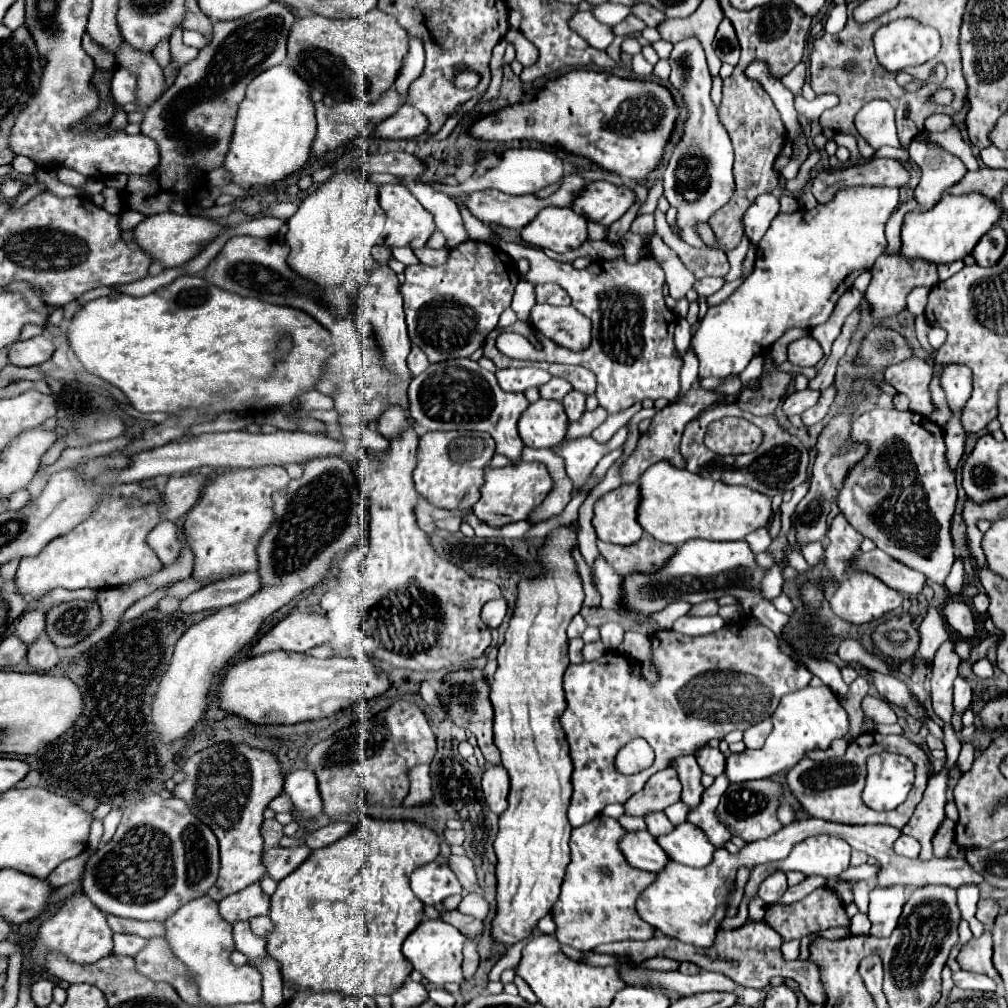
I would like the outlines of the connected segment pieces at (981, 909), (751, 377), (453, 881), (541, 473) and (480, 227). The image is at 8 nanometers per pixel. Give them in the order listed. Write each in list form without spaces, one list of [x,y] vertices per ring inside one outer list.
[[[979,899],[979,903],[977,903],[977,915],[975,917],[989,929],[993,925],[995,917],[997,917],[997,911],[999,911],[997,903],[991,903],[987,899]]]
[[[762,355],[755,356],[746,367],[746,369],[739,375],[741,379],[742,386],[747,388],[746,384],[753,383],[753,381],[757,381],[755,384],[760,384],[758,382],[759,376],[762,374],[763,369],[763,357]]]
[[[442,842],[439,857],[431,863],[417,867],[411,873],[411,891],[423,901],[423,905],[439,905],[443,899],[459,895],[463,891],[459,879],[449,867],[447,853],[451,853],[450,847]]]
[[[519,461],[513,465],[501,467],[501,469],[487,467],[485,483],[481,487],[481,499],[473,505],[473,513],[489,527],[501,529],[509,523],[529,519],[531,511],[545,501],[545,497],[549,495],[551,489],[553,489],[553,477],[549,475],[545,463],[541,463],[541,461],[533,461],[533,463]]]
[[[456,195],[451,196],[451,199],[456,203],[459,213],[461,213],[461,217],[463,217],[463,223],[465,223],[465,227],[467,227],[469,239],[473,239],[473,241],[485,241],[485,243],[487,243],[487,241],[489,241],[489,237],[493,235],[493,233],[491,233],[491,229],[489,229],[487,225],[483,225],[477,217],[473,217],[473,215],[465,209],[462,202]]]

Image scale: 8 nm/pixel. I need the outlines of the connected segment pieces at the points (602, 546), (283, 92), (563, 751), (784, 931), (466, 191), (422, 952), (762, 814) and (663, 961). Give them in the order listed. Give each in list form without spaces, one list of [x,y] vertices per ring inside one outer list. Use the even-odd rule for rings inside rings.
[[[645,535],[641,541],[637,541],[637,545],[629,547],[603,541],[597,541],[597,547],[599,553],[609,561],[609,565],[613,565],[613,569],[617,569],[617,573],[621,575],[661,571],[667,565],[669,557],[673,557],[677,551],[675,545],[661,543],[651,535]]]
[[[287,63],[275,65],[251,81],[247,95],[239,105],[225,169],[237,185],[271,185],[305,165],[313,137],[315,105],[311,101],[309,85]]]
[[[569,527],[557,529],[549,535],[545,547],[541,549],[541,561],[545,563],[545,573],[519,583],[519,597],[515,603],[515,613],[511,617],[509,629],[505,633],[505,643],[499,647],[497,673],[491,679],[491,705],[495,711],[495,745],[501,751],[501,765],[511,777],[509,807],[499,817],[499,833],[495,839],[497,853],[497,915],[493,919],[493,939],[497,939],[497,951],[525,939],[535,929],[537,921],[549,913],[549,905],[557,901],[565,869],[571,861],[569,857],[569,837],[571,823],[567,819],[567,807],[571,801],[571,757],[569,745],[559,725],[559,717],[565,711],[563,693],[563,673],[569,665],[567,657],[567,627],[571,619],[583,607],[583,585],[577,573],[571,549],[577,545],[577,533]]]
[[[819,887],[811,895],[807,895],[805,899],[801,899],[797,903],[767,905],[765,907],[765,923],[771,925],[783,937],[783,941],[791,941],[791,939],[799,939],[809,933],[815,933],[815,931],[825,931],[831,927],[847,927],[849,917],[845,913],[845,905],[837,897],[837,893],[833,893],[833,889],[829,889],[829,887]]]
[[[507,149],[501,157],[501,163],[493,169],[489,169],[481,177],[469,177],[465,183],[461,183],[455,193],[457,195],[471,195],[473,191],[481,189],[499,189],[509,195],[527,195],[527,193],[537,193],[547,185],[557,183],[563,177],[563,161],[545,149]]]
[[[427,919],[427,921],[421,921],[419,927],[405,939],[403,955],[411,961],[413,969],[421,971],[423,977],[435,985],[443,985],[447,981],[463,983],[463,973],[461,973],[463,945],[465,945],[465,937],[453,925],[441,919],[435,919],[435,921]]]
[[[773,779],[731,783],[721,797],[721,803],[717,807],[717,817],[733,835],[739,835],[743,841],[765,839],[783,827],[781,821],[777,819],[777,809],[781,807],[781,799],[783,799],[783,785]]]
[[[653,957],[653,959],[643,961],[641,965],[651,967],[651,969],[677,969],[679,961],[673,961],[673,959],[667,959],[667,957]]]

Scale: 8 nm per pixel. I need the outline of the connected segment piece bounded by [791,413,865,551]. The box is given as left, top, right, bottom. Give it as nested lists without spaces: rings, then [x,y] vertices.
[[[839,413],[837,417],[833,417],[829,421],[829,425],[823,429],[819,443],[817,443],[817,461],[813,467],[813,477],[811,477],[811,485],[807,495],[799,501],[795,513],[791,515],[791,523],[795,527],[795,551],[801,551],[801,545],[822,541],[828,529],[827,515],[831,511],[831,503],[837,497],[837,485],[841,485],[841,481],[845,481],[845,469],[849,469],[849,465],[855,465],[861,459],[861,453],[865,453],[865,449],[861,449],[861,445],[849,445],[849,413]]]

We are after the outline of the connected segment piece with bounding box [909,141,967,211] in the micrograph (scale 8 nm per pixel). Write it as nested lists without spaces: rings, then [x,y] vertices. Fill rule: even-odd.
[[[911,141],[909,155],[923,171],[923,177],[915,189],[915,201],[921,211],[929,211],[937,205],[945,191],[959,183],[967,173],[961,159],[933,145]]]

